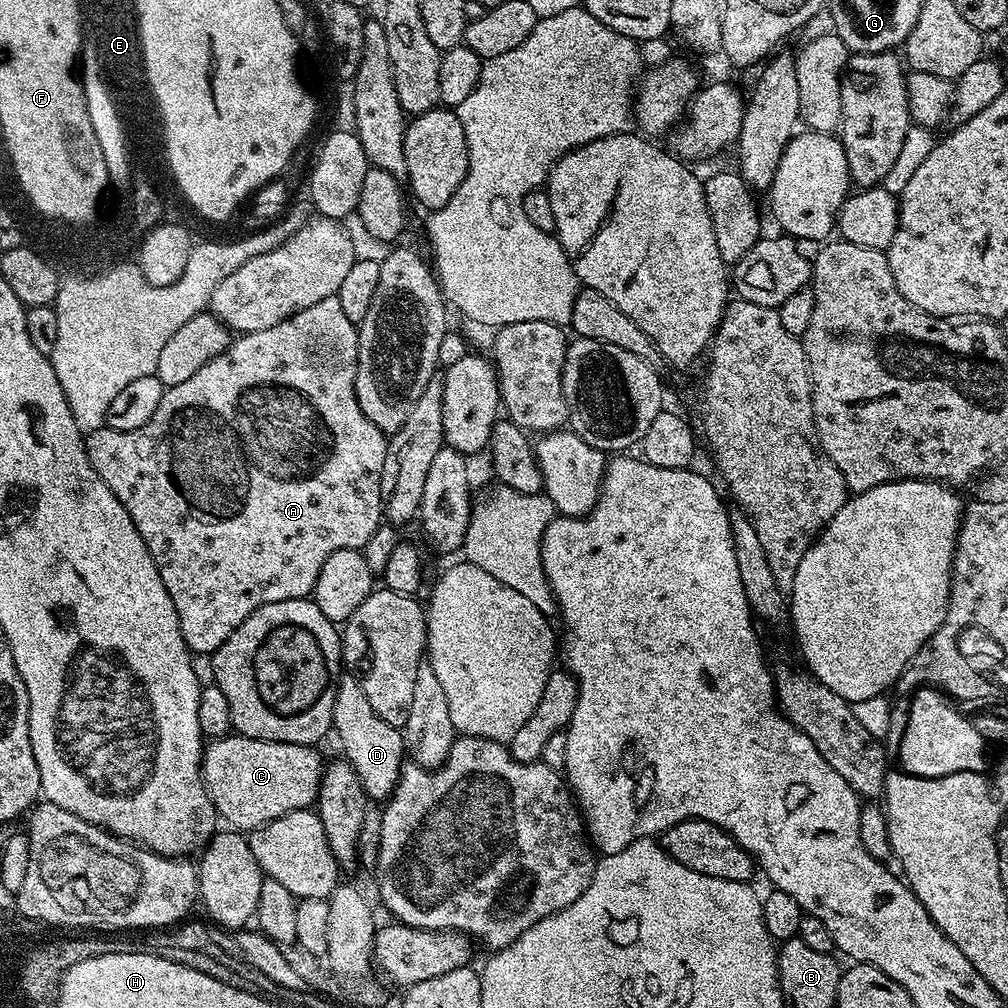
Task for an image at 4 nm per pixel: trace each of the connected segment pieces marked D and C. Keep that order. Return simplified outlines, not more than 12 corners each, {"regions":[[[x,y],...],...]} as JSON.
{"regions":[[[355,675],[336,685],[332,727],[369,801],[387,801],[404,734]],[[229,734],[204,749],[216,815],[247,834],[320,794],[306,744]]]}

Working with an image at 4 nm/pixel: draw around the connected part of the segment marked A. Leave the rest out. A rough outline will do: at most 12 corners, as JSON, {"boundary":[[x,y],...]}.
{"boundary":[[334,295],[87,433],[189,652],[380,528]]}

